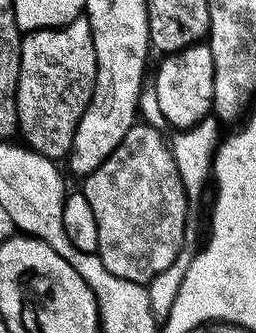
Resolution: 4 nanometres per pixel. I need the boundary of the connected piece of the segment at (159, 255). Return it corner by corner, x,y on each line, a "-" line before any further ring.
136,124
129,128
116,150
92,174
84,177
81,184
81,192
89,202
97,222
98,256
105,268
113,272
113,276
147,284
161,272
165,272
165,268
169,268
175,258
180,257
182,250
179,249
182,248
183,237
187,234
189,199
177,172
168,139
163,139
153,127

